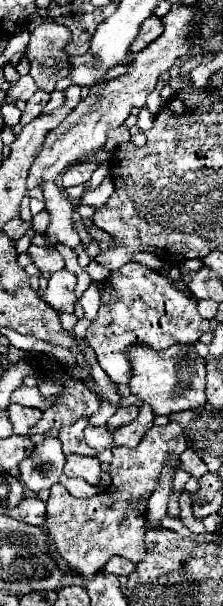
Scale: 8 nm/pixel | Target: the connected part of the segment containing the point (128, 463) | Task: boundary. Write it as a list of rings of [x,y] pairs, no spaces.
[[[178,422],[154,426],[136,448],[112,448],[114,460],[110,462],[112,484],[98,496],[80,500],[74,498],[62,484],[50,488],[46,502],[44,528],[54,540],[60,556],[70,564],[74,574],[94,576],[112,556],[124,556],[132,562],[140,562],[146,556],[144,532],[146,532],[146,504],[156,486],[158,474],[168,454],[174,454],[174,466],[178,468],[178,454],[186,450],[186,438]]]

